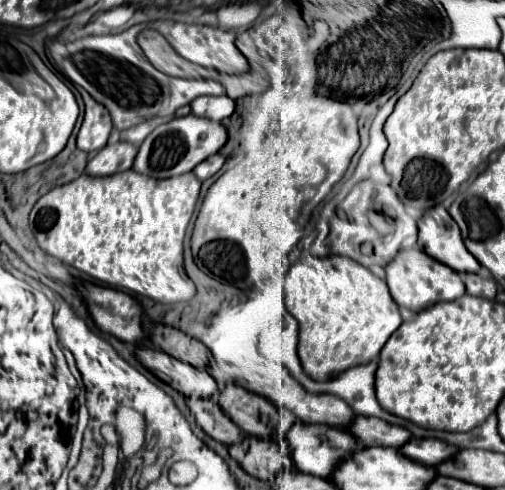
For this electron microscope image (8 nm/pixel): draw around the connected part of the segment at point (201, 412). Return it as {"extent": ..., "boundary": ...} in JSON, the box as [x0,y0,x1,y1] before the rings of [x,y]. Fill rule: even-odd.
{"extent":[187,397,241,445],"boundary":[[[189,397],[187,399],[187,407],[191,411],[191,415],[195,417],[195,423],[213,439],[231,445],[241,441],[241,431],[239,427],[219,409],[219,405],[215,405],[209,399],[195,399]]]}

